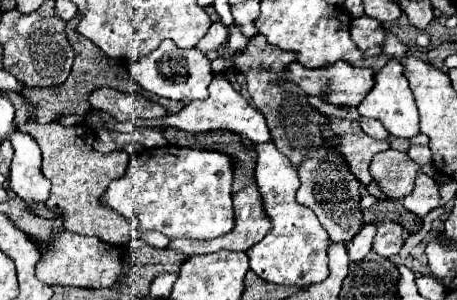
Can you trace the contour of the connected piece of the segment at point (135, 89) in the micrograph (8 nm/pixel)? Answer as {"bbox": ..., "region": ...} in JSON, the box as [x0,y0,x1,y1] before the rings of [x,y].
{"bbox":[23,18,185,122],"region":[[[71,18],[67,22],[67,40],[75,50],[75,62],[73,62],[73,70],[69,74],[69,78],[55,88],[23,88],[23,96],[37,108],[35,118],[39,122],[51,122],[57,120],[59,116],[69,116],[69,114],[79,114],[85,116],[87,112],[91,112],[91,106],[87,102],[87,96],[103,86],[115,88],[115,90],[125,90],[131,94],[143,94],[148,99],[152,99],[165,107],[169,113],[179,112],[185,104],[173,101],[163,97],[157,97],[149,92],[145,92],[131,76],[129,76],[129,68],[127,68],[127,60],[125,64],[121,64],[119,60],[113,60],[109,56],[105,56],[105,52],[101,52],[101,48],[97,48],[97,44],[93,44],[89,38],[83,38],[77,32],[77,18]]]}

